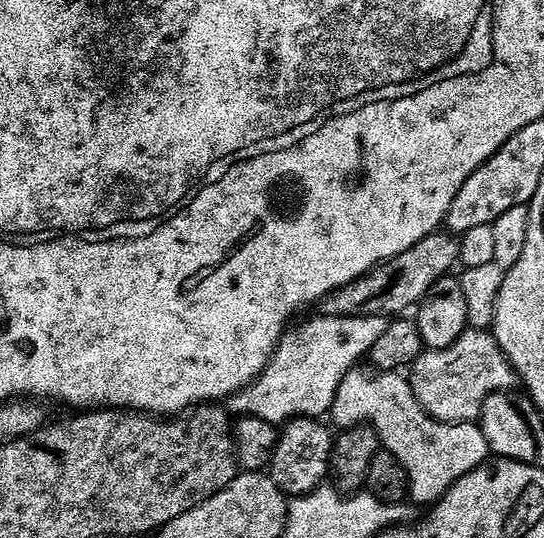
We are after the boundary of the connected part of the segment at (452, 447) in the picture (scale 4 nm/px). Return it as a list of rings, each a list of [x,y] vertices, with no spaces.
[[[353,368],[338,384],[330,418],[340,428],[364,423],[374,427],[381,447],[398,456],[402,468],[406,468],[411,501],[421,502],[424,508],[431,507],[460,475],[489,461],[486,436],[476,422],[440,422],[420,409],[412,383],[403,373],[380,372],[368,382],[367,372],[360,369]]]

